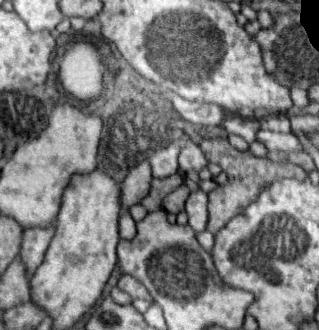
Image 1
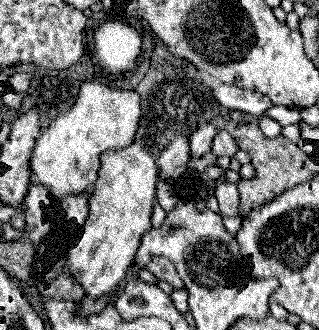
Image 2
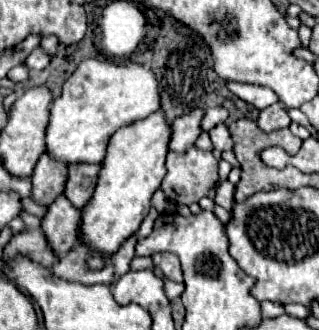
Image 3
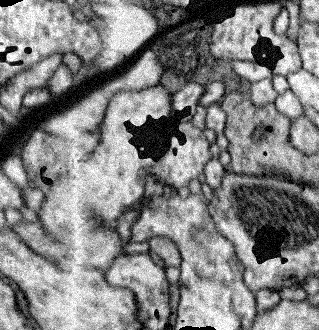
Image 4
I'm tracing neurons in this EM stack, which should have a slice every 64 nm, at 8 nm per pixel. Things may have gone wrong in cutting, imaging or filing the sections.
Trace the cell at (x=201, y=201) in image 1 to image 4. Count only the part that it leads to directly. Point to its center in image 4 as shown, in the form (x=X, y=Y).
(x=215, y=172)

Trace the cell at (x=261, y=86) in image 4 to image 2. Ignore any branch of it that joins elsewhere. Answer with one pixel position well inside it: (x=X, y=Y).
(x=270, y=127)

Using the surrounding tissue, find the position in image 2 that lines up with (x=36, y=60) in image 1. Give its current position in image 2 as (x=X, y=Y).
(x=69, y=41)

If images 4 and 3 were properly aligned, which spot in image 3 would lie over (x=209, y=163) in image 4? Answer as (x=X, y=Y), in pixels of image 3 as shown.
(x=219, y=186)

